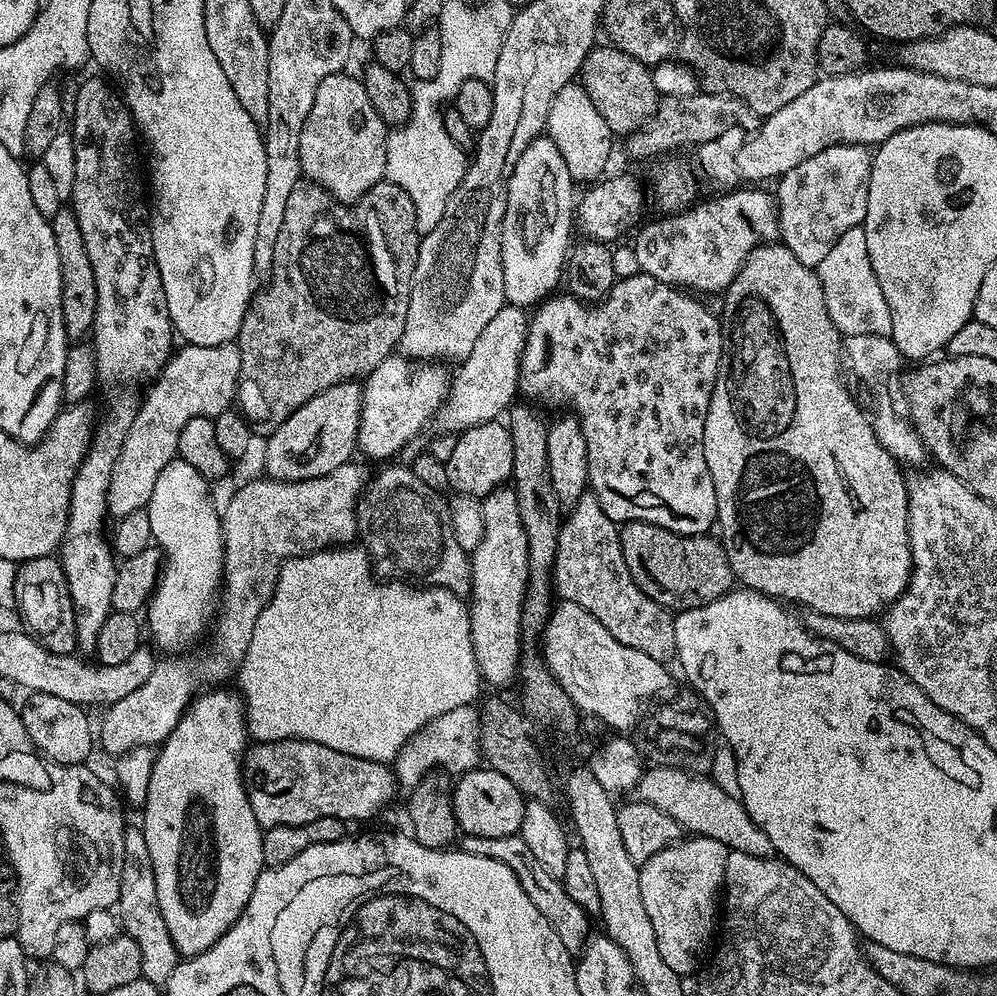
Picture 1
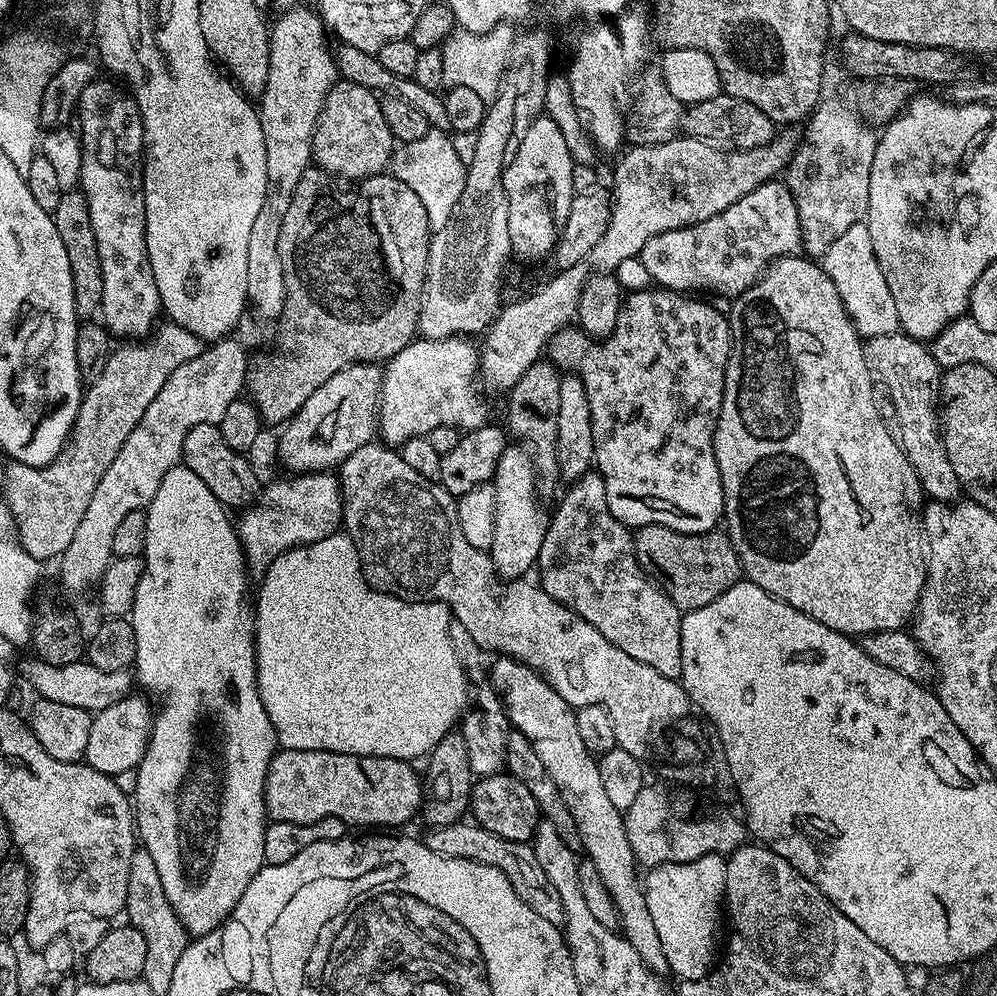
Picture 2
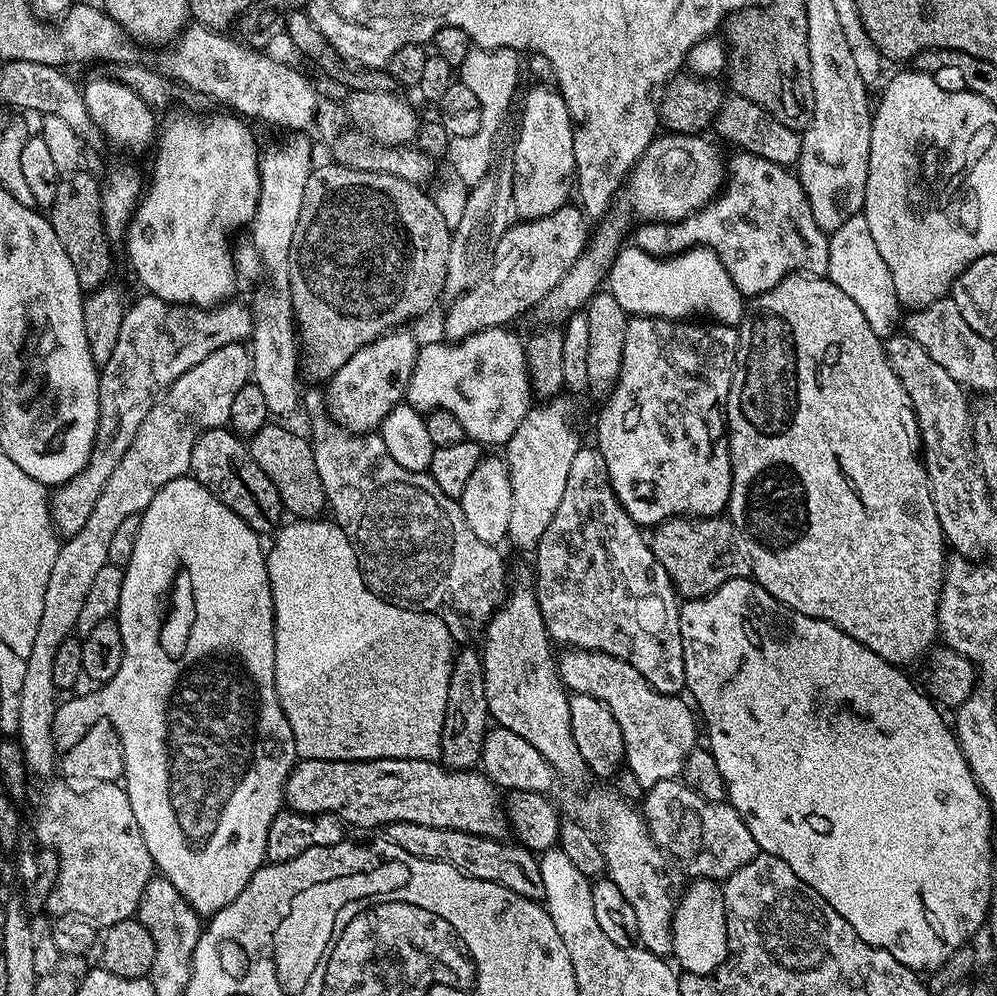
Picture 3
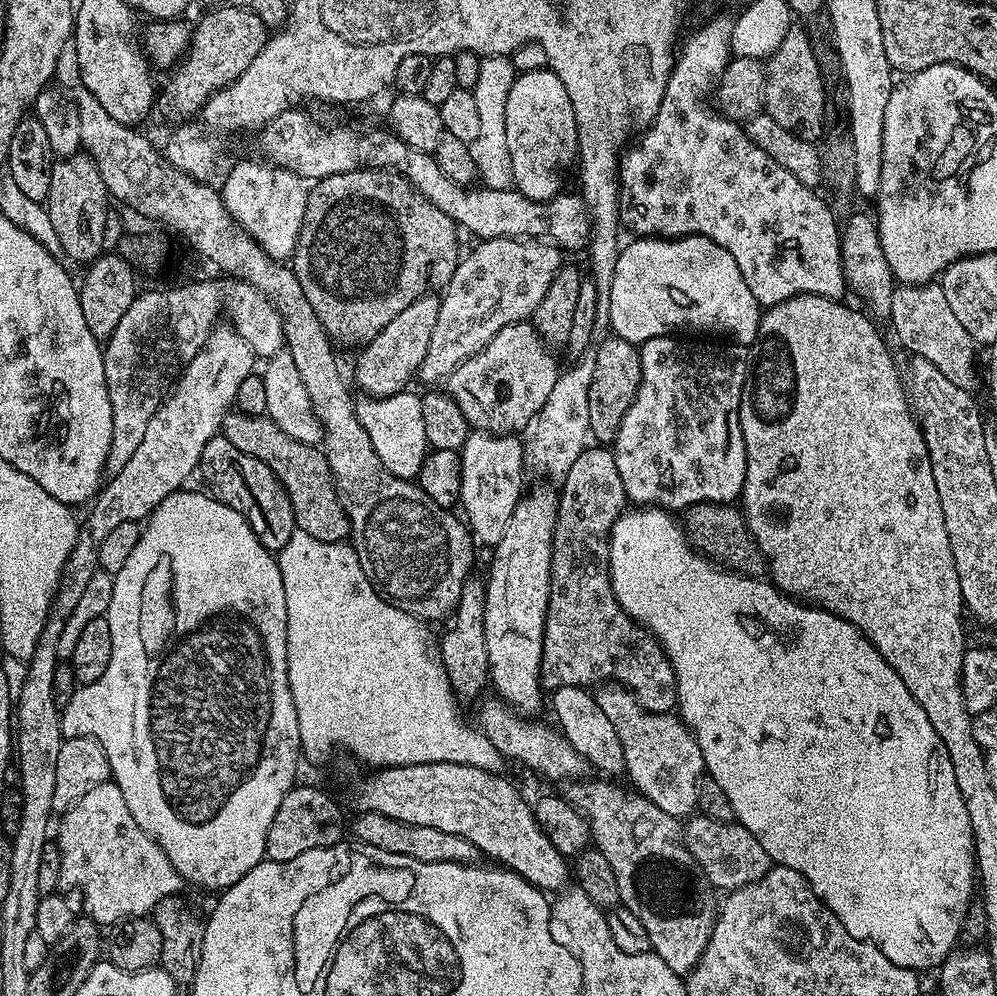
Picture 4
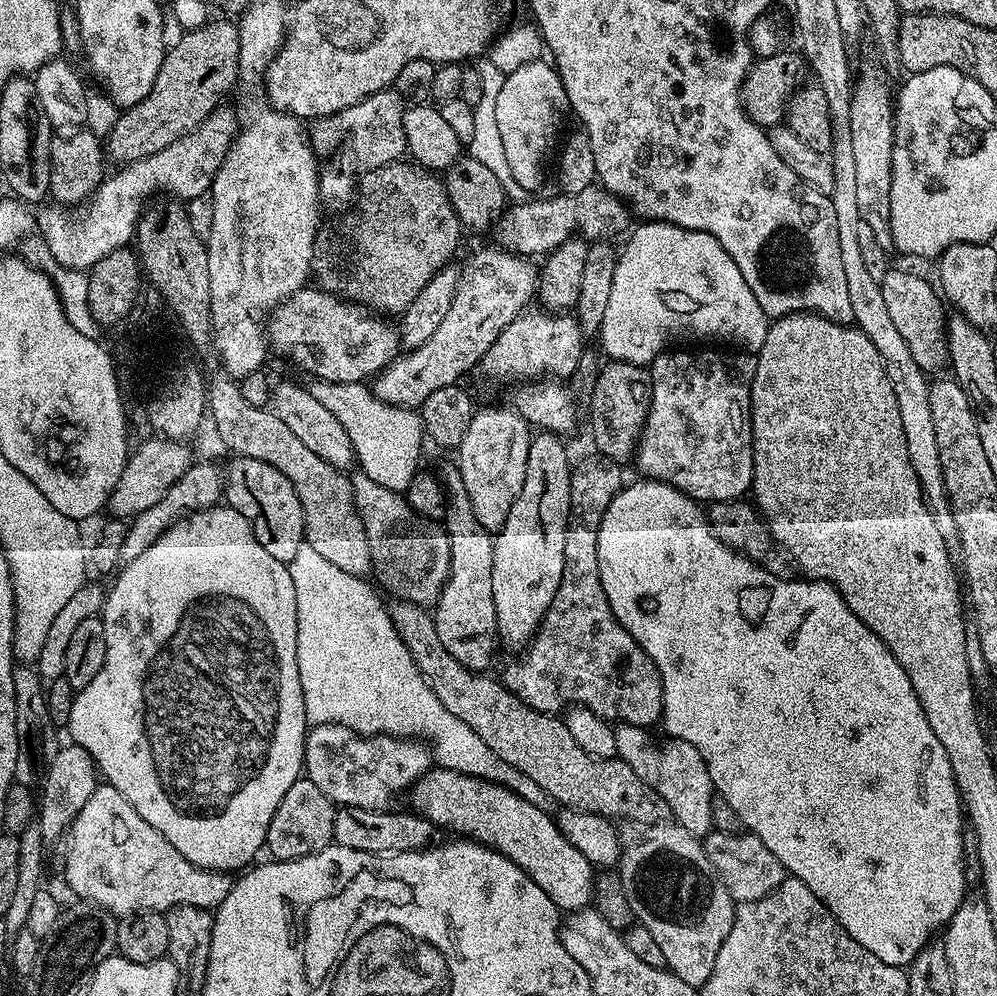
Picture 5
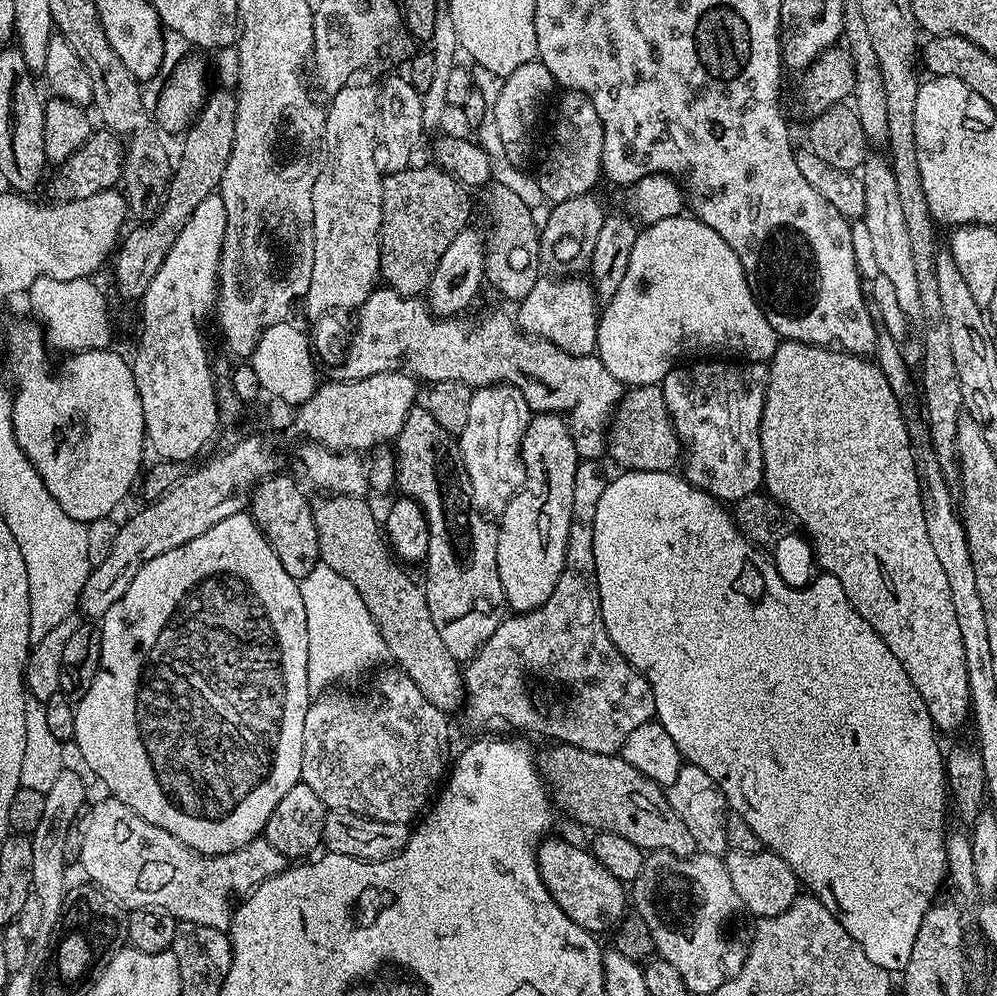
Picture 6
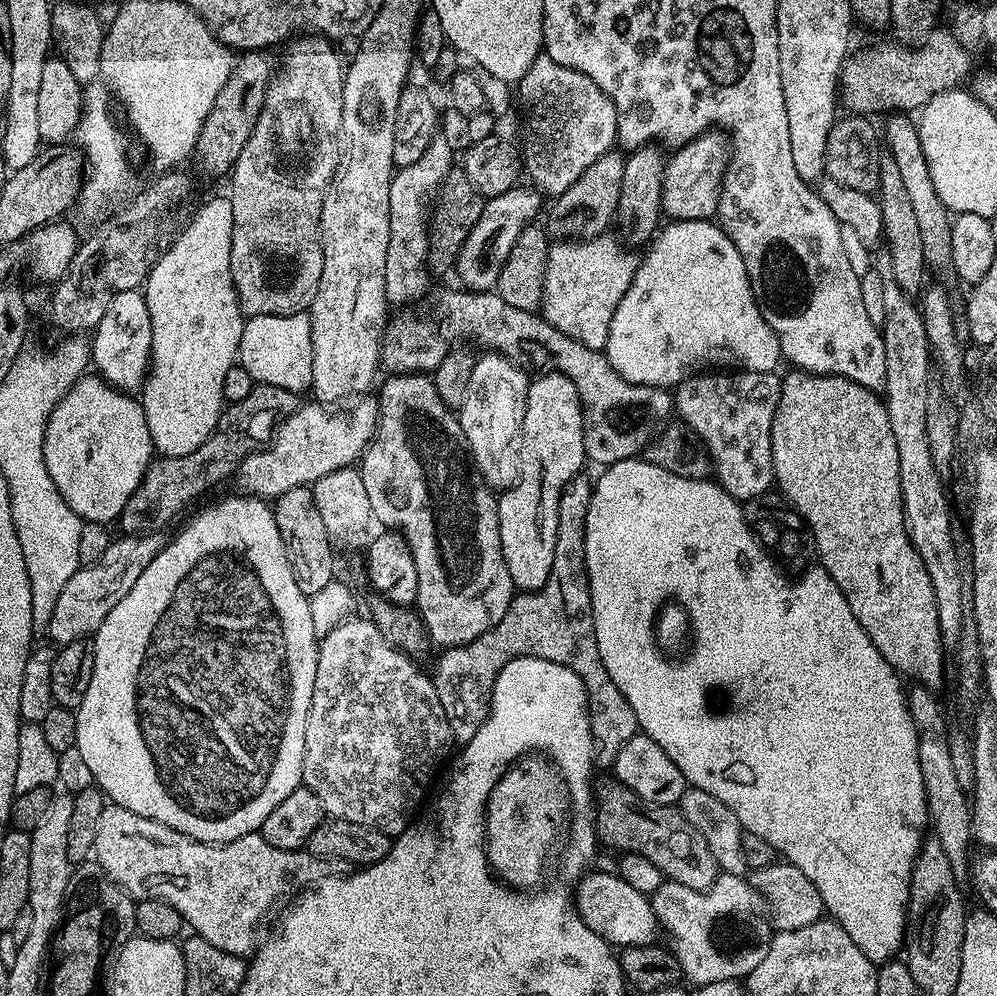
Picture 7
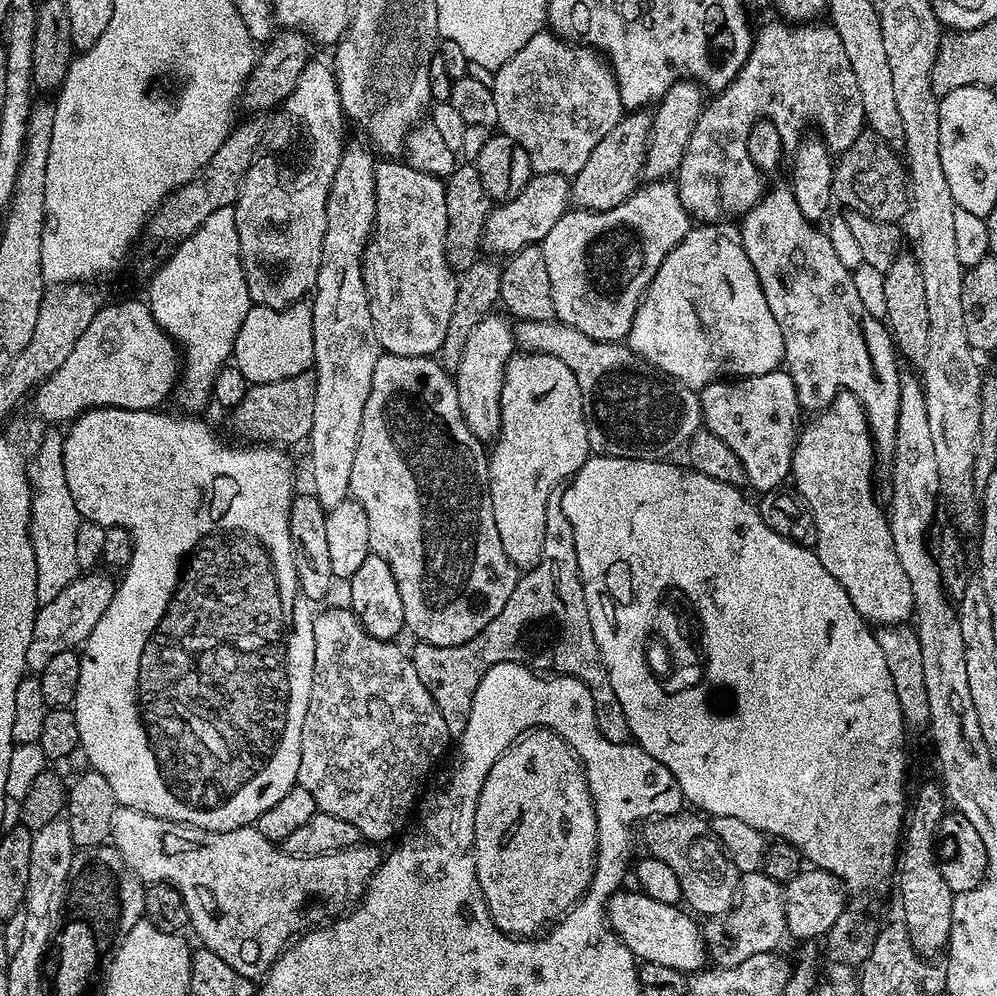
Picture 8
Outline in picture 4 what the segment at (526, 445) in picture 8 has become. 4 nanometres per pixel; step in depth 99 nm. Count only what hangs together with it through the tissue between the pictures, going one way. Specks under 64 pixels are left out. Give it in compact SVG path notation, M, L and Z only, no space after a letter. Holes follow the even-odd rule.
M540 482L537 488L529 487L521 495L502 542L494 546L492 565L488 568L488 580L484 584L484 629L486 630L486 654L488 655L488 679L496 687L495 695L521 716L529 718L546 704L546 692L540 682L540 663L544 645L546 610L552 581L552 535L560 505L557 489L551 483Z

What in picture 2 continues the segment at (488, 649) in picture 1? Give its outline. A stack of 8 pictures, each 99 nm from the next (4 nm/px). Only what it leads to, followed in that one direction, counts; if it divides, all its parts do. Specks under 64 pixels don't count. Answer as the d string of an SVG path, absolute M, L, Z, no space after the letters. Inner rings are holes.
M512 442L505 447L502 458L498 458L498 466L491 481L494 490L494 542L490 549L492 567L495 568L497 577L505 581L519 580L529 575L528 571L537 567L542 538L548 529L546 516L540 513L541 501L536 494L536 473L532 470L532 457L528 455L527 448L519 443Z

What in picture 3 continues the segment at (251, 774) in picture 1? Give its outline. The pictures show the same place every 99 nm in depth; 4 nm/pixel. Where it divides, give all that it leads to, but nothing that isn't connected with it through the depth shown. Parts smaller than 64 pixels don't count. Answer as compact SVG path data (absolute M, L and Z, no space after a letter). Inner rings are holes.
M300 760L288 775L284 804L307 816L329 812L356 828L418 822L495 840L504 840L510 832L501 793L483 771L449 770L436 760Z

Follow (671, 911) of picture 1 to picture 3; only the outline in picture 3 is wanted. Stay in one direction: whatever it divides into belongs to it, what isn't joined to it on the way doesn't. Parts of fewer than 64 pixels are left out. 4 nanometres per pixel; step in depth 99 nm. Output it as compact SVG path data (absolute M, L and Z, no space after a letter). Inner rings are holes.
M696 878L681 892L672 915L671 955L684 972L699 976L708 976L728 957L724 890L717 881Z

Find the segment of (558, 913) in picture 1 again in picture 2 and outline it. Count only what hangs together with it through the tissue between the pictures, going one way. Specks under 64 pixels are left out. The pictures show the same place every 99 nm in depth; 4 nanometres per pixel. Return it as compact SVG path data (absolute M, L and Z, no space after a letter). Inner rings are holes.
M464 818L450 826L431 829L427 834L429 836L423 837L422 843L430 850L434 850L434 854L442 854L446 858L462 858L470 862L500 868L502 874L510 878L518 898L526 901L534 910L534 914L542 914L542 918L546 918L546 922L551 924L563 925L562 898L558 898L558 890L550 886L546 874L542 871L542 866L538 866L538 858L534 858L531 843L498 838L498 834L490 834L490 830L486 830L481 824L469 822Z

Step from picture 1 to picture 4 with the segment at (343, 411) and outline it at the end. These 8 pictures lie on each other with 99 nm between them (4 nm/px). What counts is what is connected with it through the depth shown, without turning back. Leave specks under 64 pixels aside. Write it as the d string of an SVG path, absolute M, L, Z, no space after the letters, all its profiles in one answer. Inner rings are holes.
M429 294L418 298L418 302L410 302L398 318L392 319L370 343L359 349L360 357L356 360L356 384L361 393L369 397L393 396L405 391L408 384L419 373L422 362L430 346L430 334L434 334L434 326L438 326L438 310L440 296Z

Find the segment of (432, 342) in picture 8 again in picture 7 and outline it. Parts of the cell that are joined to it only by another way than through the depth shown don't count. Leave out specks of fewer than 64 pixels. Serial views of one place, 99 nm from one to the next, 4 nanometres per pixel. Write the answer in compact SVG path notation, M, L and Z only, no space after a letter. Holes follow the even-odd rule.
M436 133L431 139L430 146L426 148L418 162L411 163L410 166L397 169L393 175L390 184L390 234L388 242L388 250L386 252L385 262L385 294L389 303L402 304L410 302L418 297L421 298L429 291L428 276L430 277L430 270L427 266L428 260L428 229L430 227L430 214L433 203L433 196L441 189L445 177L453 171L454 164L452 164L456 156L455 149L452 149L445 136Z

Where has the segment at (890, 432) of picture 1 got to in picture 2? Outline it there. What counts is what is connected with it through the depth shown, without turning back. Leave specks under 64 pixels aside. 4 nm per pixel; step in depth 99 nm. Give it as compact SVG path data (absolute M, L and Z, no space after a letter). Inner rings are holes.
M902 331L878 334L864 340L864 358L869 373L879 383L881 380L888 391L892 412L896 415L894 435L910 466L914 466L914 474L918 474L918 482L924 487L925 497L936 502L955 501L962 489L960 480L954 474L954 466L950 466L946 458L944 440L940 437L938 393L942 369L932 357L929 345Z

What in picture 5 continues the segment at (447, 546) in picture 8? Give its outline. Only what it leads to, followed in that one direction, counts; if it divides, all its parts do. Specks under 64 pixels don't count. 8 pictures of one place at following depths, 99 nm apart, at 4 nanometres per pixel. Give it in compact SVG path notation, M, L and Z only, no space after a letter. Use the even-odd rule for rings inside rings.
M455 463L445 466L444 476L442 475L442 483L446 497L446 503L442 509L442 527L450 538L450 570L448 571L448 580L444 584L444 589L440 595L440 601L434 605L434 619L436 621L436 629L438 630L438 639L442 641L442 646L446 646L446 650L450 654L454 654L454 658L460 662L462 666L468 668L471 672L480 674L487 669L484 667L492 660L492 647L497 647L498 644L496 615L494 614L494 536L493 533L484 530L482 522L478 522L478 518L474 518L474 508L470 506L470 496L466 494L466 482L462 482L462 474Z

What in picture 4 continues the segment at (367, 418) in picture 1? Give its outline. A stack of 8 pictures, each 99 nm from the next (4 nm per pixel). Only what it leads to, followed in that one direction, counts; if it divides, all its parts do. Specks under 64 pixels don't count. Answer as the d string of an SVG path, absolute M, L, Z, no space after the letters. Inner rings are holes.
M531 323L502 326L482 351L449 374L446 390L454 402L458 402L462 414L466 414L466 422L473 429L520 434L535 421L542 406L546 406L546 398L550 398L550 390L554 390L554 382L560 377L561 365L556 365L551 355L555 356Z

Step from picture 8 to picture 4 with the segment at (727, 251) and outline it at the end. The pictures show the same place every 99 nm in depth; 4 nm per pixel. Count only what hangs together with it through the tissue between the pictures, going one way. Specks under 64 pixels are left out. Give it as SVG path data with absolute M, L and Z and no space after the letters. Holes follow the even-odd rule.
M681 236L679 240L659 238L632 238L620 249L614 278L606 288L606 320L612 323L611 331L626 342L637 346L645 344L650 338L670 336L684 332L725 332L729 341L741 346L756 343L758 326L762 315L762 305L750 294L738 262L730 258L722 246L704 236Z

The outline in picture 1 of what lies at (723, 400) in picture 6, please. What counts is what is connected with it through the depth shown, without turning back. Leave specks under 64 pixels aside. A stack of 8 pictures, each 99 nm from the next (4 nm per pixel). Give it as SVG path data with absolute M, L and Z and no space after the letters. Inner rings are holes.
M642 271L637 276L617 279L616 285L608 291L603 301L593 303L591 306L571 294L560 295L553 295L531 313L528 321L528 337L524 340L524 353L520 355L519 391L525 392L529 396L525 397L532 402L541 400L544 404L572 404L571 411L580 420L584 431L588 455L588 488L598 498L602 510L606 510L611 520L617 522L641 520L683 536L705 535L711 529L708 527L716 524L714 478L710 478L710 470L706 467L704 431L706 414L710 410L710 398L716 389L720 359L724 353L724 329L717 313L715 316L706 305L699 304L695 300L697 299L695 295L685 294L679 287L664 284L658 278L647 276Z

